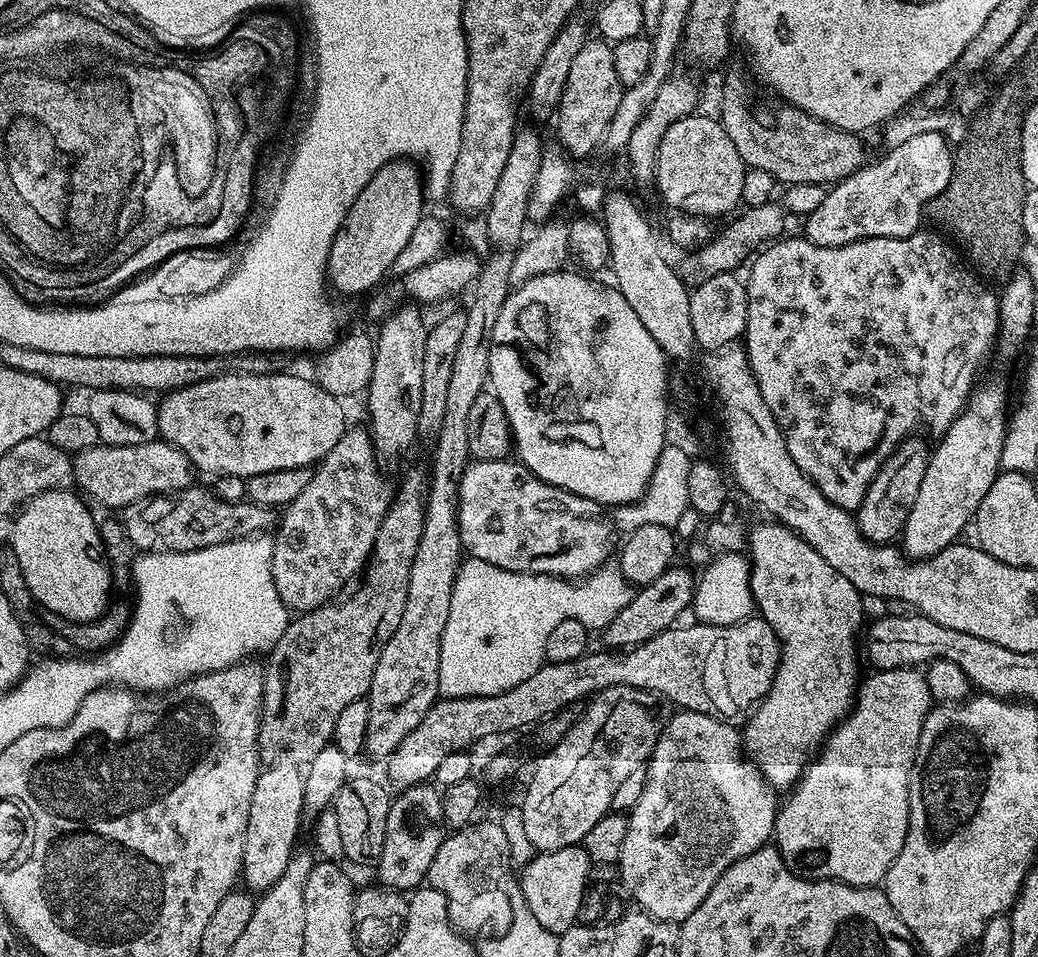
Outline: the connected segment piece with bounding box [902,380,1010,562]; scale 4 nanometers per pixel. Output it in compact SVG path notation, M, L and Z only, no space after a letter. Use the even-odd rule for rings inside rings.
M988 380L983 384L983 382L977 383L973 387L972 395L968 397L968 403L964 405L964 408L960 413L954 418L954 422L944 431L944 433L939 437L940 445L933 447L931 449L928 465L926 466L926 474L922 474L922 486L918 486L918 495L914 498L914 506L910 506L910 514L906 518L904 523L904 530L902 533L902 551L909 560L915 562L917 560L927 560L929 556L938 554L942 550L946 550L950 545L957 543L961 539L960 536L964 532L964 527L971 525L973 523L978 506L982 502L982 498L986 498L986 490L990 490L990 486L994 482L994 478L999 476L1002 469L1000 467L1000 459L1002 458L1002 442L1006 438L1006 430L1008 429L1008 421L1010 419L1010 407L1008 408L1008 388L1004 384L999 384L996 380Z

